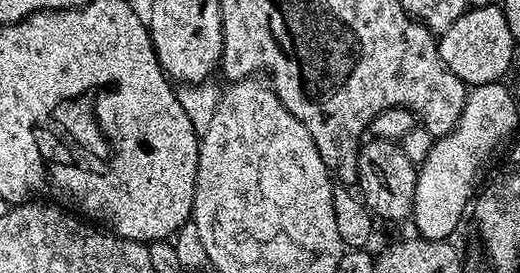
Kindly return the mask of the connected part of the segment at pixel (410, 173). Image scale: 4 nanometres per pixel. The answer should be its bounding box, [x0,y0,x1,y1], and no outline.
[358,137,418,222]

